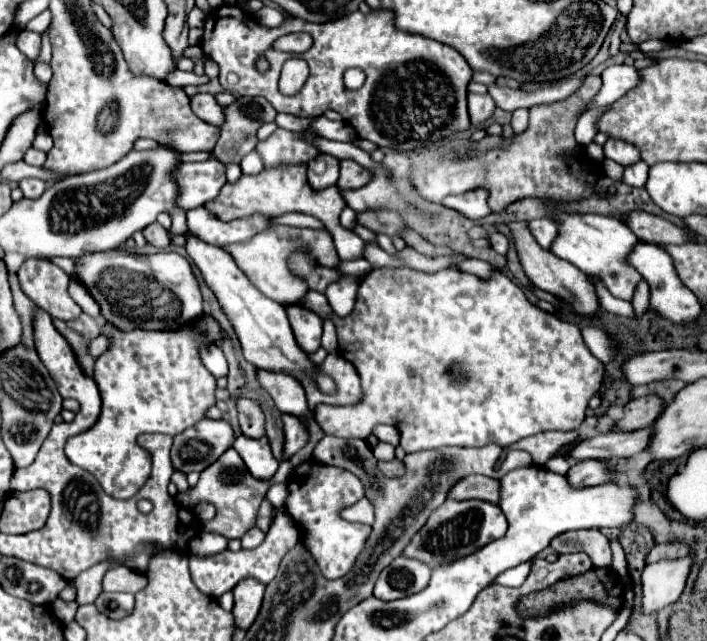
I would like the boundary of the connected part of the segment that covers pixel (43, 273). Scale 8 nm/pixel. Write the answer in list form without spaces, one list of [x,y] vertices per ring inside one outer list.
[[[31,258],[23,262],[17,276],[21,290],[53,318],[71,322],[81,316],[81,308],[67,292],[69,288],[67,274],[53,262]]]

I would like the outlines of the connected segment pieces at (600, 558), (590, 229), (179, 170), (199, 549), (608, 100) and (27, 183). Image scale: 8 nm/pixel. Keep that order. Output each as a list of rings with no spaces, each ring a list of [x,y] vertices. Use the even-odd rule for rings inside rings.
[[[575,530],[559,534],[551,540],[551,548],[557,554],[585,552],[591,558],[593,566],[605,566],[605,568],[611,566],[609,538],[599,530]]]
[[[563,210],[551,212],[549,218],[559,224],[557,236],[549,248],[555,256],[571,262],[573,266],[577,266],[581,272],[585,272],[589,276],[599,276],[615,298],[621,298],[621,300],[633,298],[635,286],[639,284],[641,276],[635,268],[631,268],[627,264],[627,254],[633,250],[633,246],[639,240],[627,224],[623,224],[617,218],[609,218],[609,216],[571,214],[571,212],[563,212]]]
[[[217,160],[175,166],[175,182],[179,182],[179,206],[191,210],[215,200],[221,186],[227,182],[225,166]]]
[[[201,532],[193,538],[191,544],[187,544],[187,550],[191,550],[197,558],[205,558],[210,555],[223,552],[227,548],[225,537],[215,534]]]
[[[613,64],[613,66],[605,68],[601,78],[603,78],[603,88],[595,96],[595,100],[591,102],[589,108],[609,106],[609,104],[613,104],[621,96],[625,96],[629,90],[633,90],[641,82],[639,70],[633,68],[633,66],[627,66],[627,64],[621,64],[621,66]]]
[[[25,178],[19,182],[19,188],[25,198],[39,198],[45,192],[45,182],[37,178]]]

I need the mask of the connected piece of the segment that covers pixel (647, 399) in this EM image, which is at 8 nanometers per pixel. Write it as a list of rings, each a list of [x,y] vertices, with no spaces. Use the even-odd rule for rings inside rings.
[[[647,394],[643,398],[633,398],[625,406],[625,418],[617,422],[619,430],[639,430],[639,428],[649,428],[655,424],[659,414],[663,412],[663,398],[657,394]]]

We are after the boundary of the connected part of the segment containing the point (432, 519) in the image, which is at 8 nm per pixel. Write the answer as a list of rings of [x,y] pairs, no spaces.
[[[447,498],[445,504],[429,516],[429,520],[421,528],[421,532],[403,550],[403,556],[421,560],[421,562],[429,564],[431,568],[435,568],[441,564],[449,564],[457,558],[463,558],[497,538],[503,538],[505,532],[507,532],[507,518],[497,504],[491,504],[485,500],[459,502],[459,500]]]

